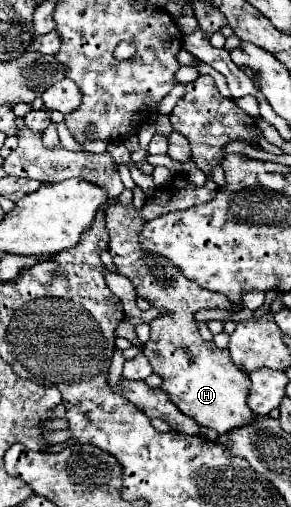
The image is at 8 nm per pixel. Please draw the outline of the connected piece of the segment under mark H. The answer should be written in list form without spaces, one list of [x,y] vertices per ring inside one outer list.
[[[176,174],[172,182],[158,188],[140,210],[134,206],[120,206],[120,202],[110,204],[106,208],[106,230],[110,236],[108,252],[112,254],[116,272],[130,278],[138,296],[146,298],[152,308],[162,308],[166,312],[150,322],[150,342],[142,348],[154,368],[154,374],[162,376],[160,388],[180,412],[194,418],[200,426],[208,426],[218,434],[224,434],[254,418],[252,410],[246,406],[250,378],[242,370],[236,370],[228,350],[218,350],[214,342],[204,342],[200,338],[194,314],[208,308],[236,310],[236,306],[226,296],[200,288],[192,280],[184,278],[180,270],[168,262],[168,258],[160,258],[160,254],[144,254],[140,246],[140,230],[146,222],[174,210],[204,204],[216,196],[216,190],[218,186],[212,176],[208,176],[202,186],[196,186],[184,174]]]

